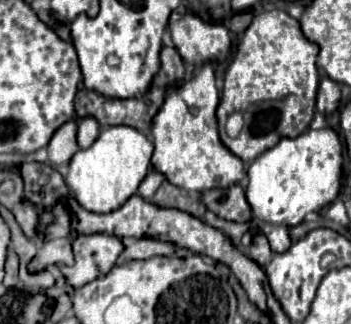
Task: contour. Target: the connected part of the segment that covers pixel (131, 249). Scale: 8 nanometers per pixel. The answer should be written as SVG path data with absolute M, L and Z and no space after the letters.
M137 239L129 247L125 247L125 251L119 255L119 263L133 259L149 259L153 255L173 255L173 253L175 253L175 245L171 243L157 239Z

